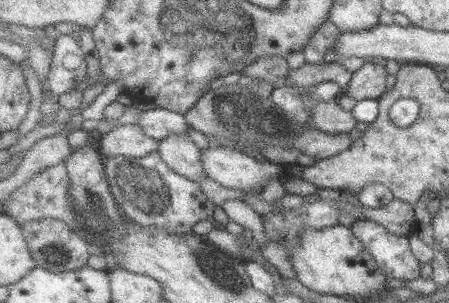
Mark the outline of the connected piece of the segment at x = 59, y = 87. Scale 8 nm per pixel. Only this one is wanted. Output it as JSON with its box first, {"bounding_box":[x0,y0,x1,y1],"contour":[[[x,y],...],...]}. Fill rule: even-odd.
{"bounding_box":[43,35,87,96],"contour":[[[64,35],[55,42],[54,58],[43,90],[51,96],[66,94],[87,77],[87,60],[78,39]]]}

